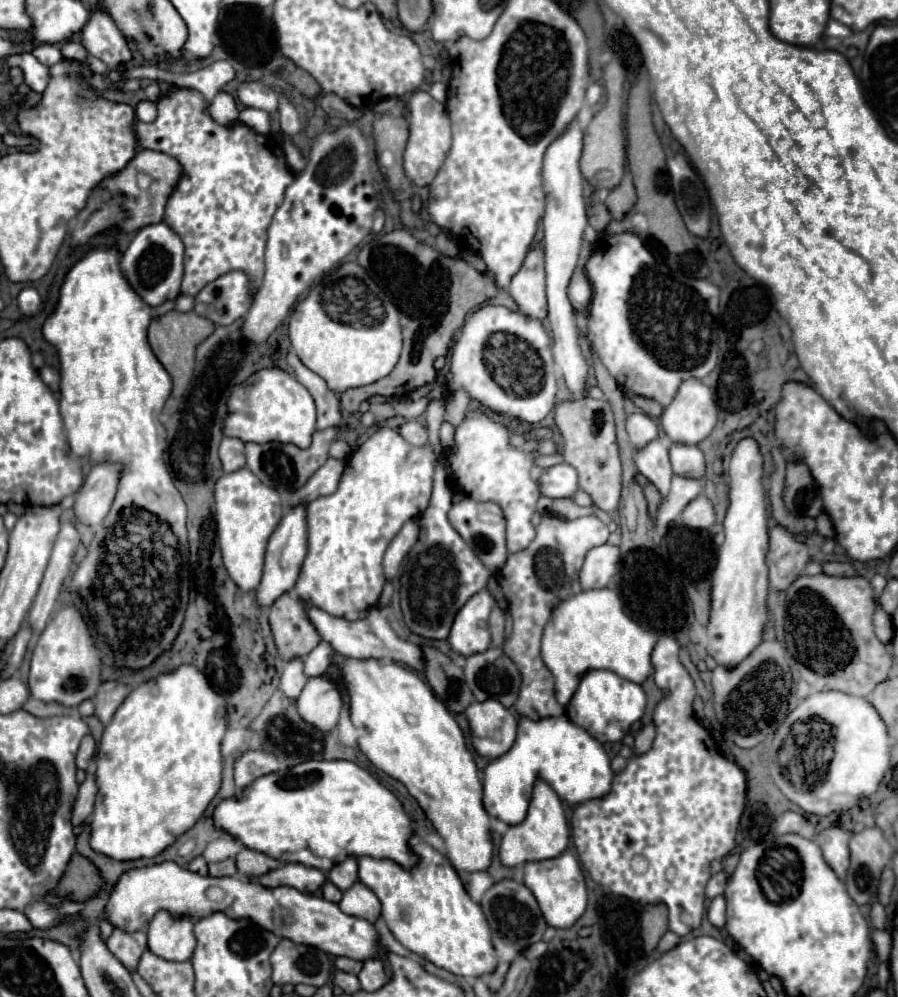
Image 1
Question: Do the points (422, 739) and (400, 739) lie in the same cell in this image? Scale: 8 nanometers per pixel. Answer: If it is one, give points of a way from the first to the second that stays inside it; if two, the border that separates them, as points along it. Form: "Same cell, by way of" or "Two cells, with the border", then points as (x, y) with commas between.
Same cell, by way of (415, 730)

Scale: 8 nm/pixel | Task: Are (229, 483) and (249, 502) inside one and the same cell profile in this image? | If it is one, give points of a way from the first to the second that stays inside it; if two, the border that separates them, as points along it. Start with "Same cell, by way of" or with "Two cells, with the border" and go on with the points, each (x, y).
Same cell, by way of (244, 484), (250, 492)

